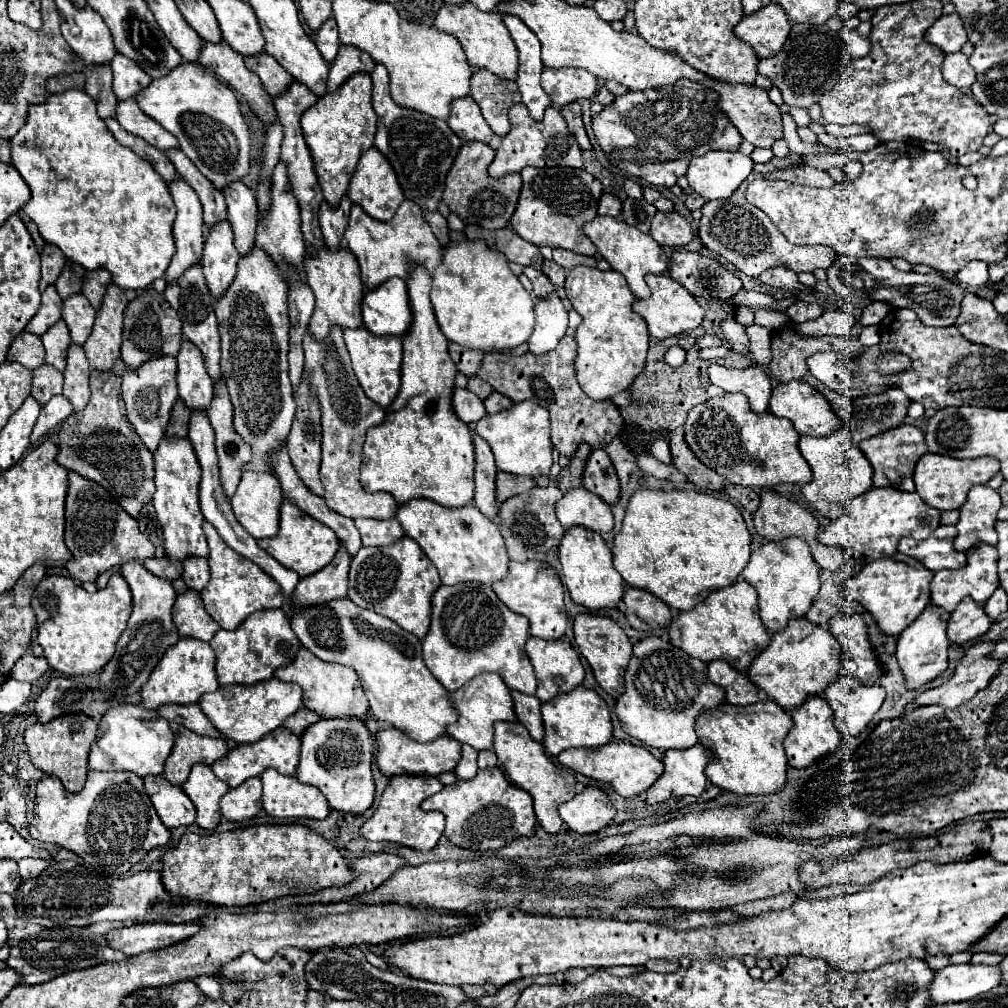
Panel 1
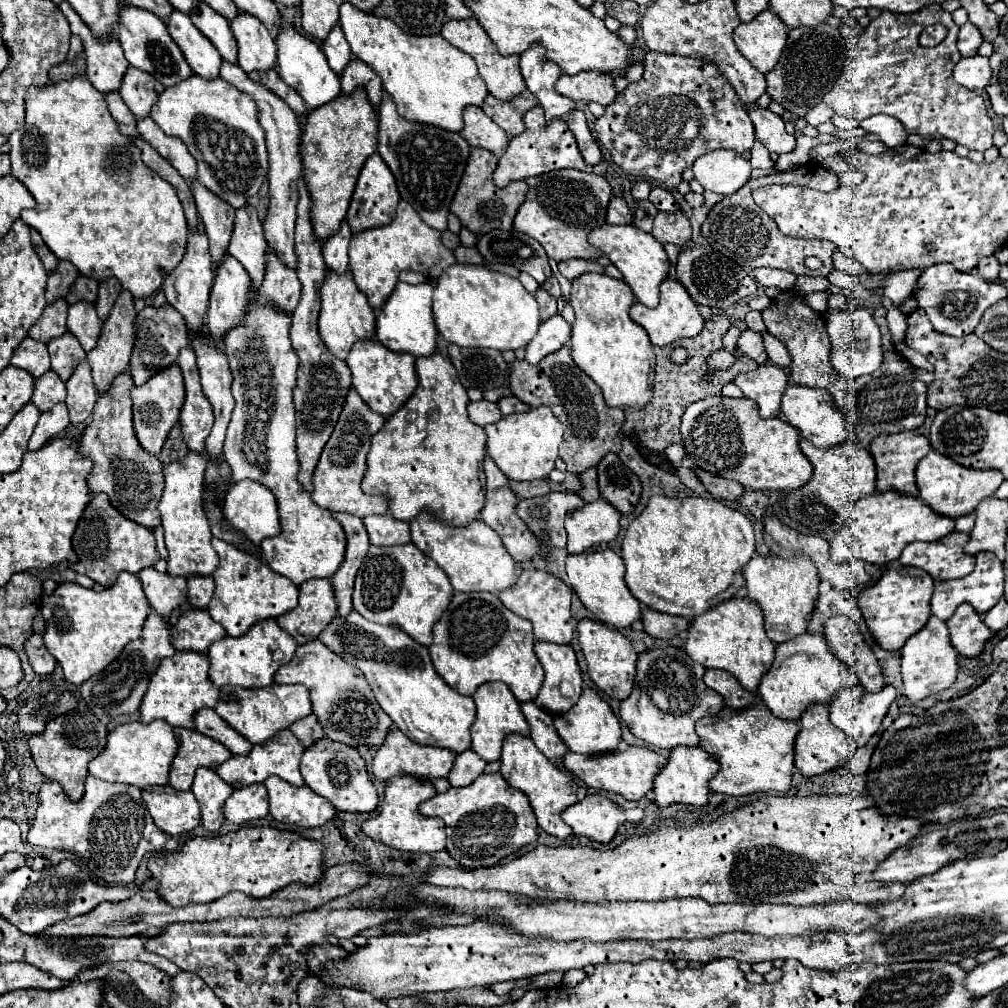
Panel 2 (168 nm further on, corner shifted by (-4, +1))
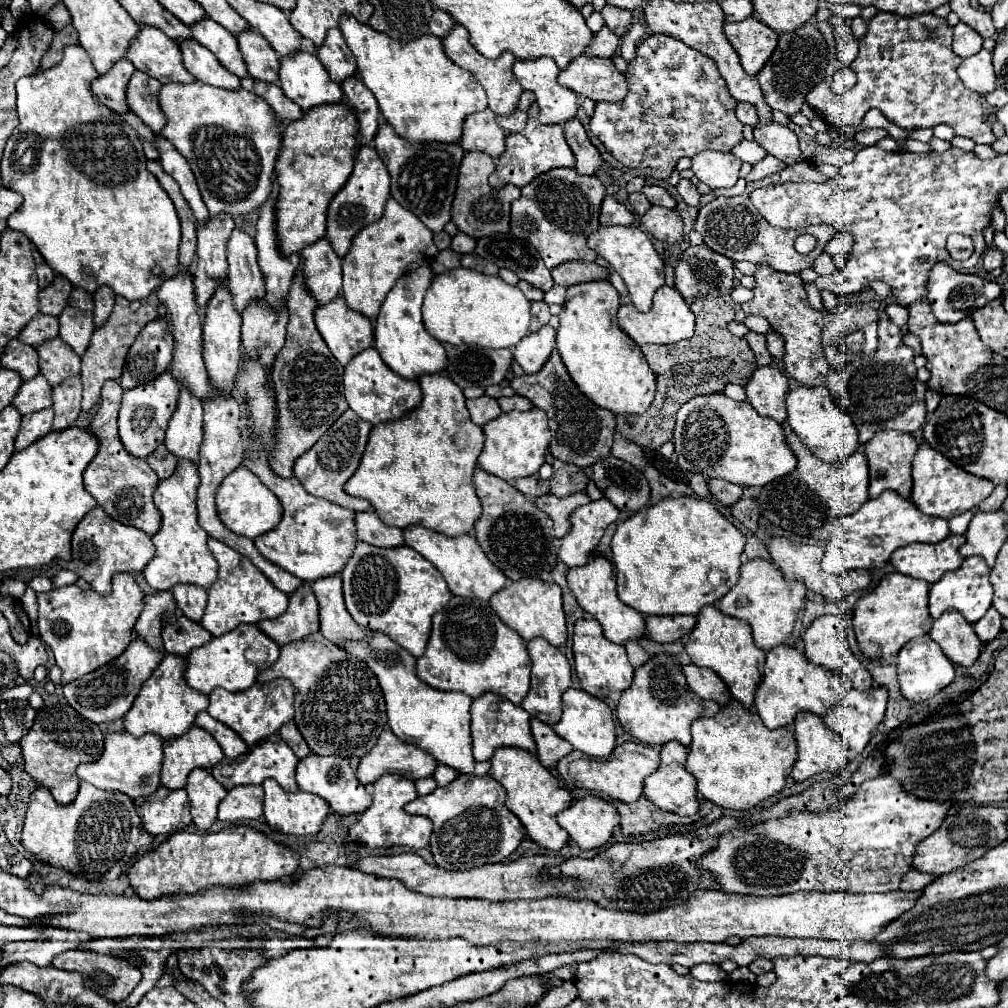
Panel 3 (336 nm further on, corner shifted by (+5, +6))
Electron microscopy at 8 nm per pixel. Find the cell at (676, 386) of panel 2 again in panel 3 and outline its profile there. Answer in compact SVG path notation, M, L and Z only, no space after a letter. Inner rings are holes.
M698 297L690 305L696 315L696 333L688 341L674 345L644 345L642 353L656 375L656 397L650 409L642 415L616 415L616 431L628 441L646 447L658 449L674 435L676 411L692 397L722 393L728 383L746 387L750 375L754 373L756 357L744 337L736 337L728 331L728 323L734 321L734 307L728 305L722 297Z

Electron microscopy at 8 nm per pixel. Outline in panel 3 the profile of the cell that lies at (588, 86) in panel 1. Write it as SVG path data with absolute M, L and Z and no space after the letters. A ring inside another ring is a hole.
M580 55L570 61L570 65L560 71L558 83L594 101L618 103L628 93L626 77L614 67L612 59L598 59L588 55Z

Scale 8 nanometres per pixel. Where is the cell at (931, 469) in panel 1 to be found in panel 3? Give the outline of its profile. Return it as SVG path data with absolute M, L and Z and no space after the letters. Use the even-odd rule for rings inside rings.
M920 445L918 453L914 455L912 463L912 477L914 477L914 489L910 501L926 515L930 517L942 517L952 519L964 511L976 509L994 489L994 485L986 479L972 477L964 469L956 467L952 461L948 461L942 453L934 451L930 445Z

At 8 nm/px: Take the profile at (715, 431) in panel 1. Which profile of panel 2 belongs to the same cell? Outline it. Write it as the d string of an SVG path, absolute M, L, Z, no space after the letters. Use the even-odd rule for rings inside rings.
M713 396L687 406L685 414L681 416L681 436L687 456L695 466L711 474L719 474L727 480L735 480L751 490L797 490L809 482L813 474L811 462L799 450L799 430L781 418L763 420L759 416L757 404L749 398Z

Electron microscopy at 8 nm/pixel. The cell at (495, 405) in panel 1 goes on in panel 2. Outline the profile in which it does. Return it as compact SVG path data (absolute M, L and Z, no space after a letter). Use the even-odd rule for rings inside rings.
M515 396L501 398L501 400L497 402L497 406L499 406L499 410L501 410L503 416L509 416L509 414L513 414L513 412L527 412L527 410L529 410L529 406L523 404L523 402L521 402L519 398L515 398Z

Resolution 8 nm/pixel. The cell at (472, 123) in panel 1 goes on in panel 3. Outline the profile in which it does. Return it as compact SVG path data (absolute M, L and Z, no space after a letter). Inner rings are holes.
M484 109L464 121L464 133L460 139L464 151L482 151L492 159L498 159L504 153L506 133L494 117L496 115L490 109Z

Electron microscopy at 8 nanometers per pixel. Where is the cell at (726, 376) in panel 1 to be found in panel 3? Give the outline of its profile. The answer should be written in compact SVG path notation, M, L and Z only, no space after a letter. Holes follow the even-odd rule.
M758 367L746 385L746 395L752 407L778 423L786 421L788 377L776 367Z

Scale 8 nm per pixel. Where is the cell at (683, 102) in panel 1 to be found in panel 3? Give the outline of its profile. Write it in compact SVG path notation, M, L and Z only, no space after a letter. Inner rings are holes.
M650 35L638 49L634 61L626 71L628 95L620 103L596 103L596 111L590 119L590 131L602 141L602 145L628 169L636 169L640 175L654 179L668 179L676 163L682 157L694 157L700 151L730 151L742 137L742 123L736 119L736 99L728 93L726 81L720 77L716 63L668 35Z

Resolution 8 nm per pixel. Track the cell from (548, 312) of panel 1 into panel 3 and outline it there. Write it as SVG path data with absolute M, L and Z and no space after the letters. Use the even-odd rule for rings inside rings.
M590 281L590 283L580 283L580 285L572 285L566 291L566 303L562 305L560 311L560 327L558 331L554 331L550 325L544 325L540 331L536 333L528 333L514 349L514 361L524 369L524 373L532 375L538 373L538 369L542 369L542 363L548 361L550 353L556 351L560 353L566 369L570 371L572 381L578 385L578 389L582 391L584 397L588 397L590 401L594 401L594 405L600 405L602 409L608 409L612 413L624 413L624 415L640 415L644 413L656 393L656 377L652 375L640 347L618 327L616 323L616 311L620 307L620 295L618 291L612 287L610 281Z

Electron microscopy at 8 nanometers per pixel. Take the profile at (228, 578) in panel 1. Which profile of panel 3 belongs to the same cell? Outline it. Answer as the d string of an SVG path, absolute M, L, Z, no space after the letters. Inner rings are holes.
M208 539L208 549L218 561L218 577L208 589L208 607L202 617L202 627L212 633L212 637L224 635L236 629L240 623L258 623L262 619L276 619L288 607L288 595L280 593L254 565L250 559L240 557L228 545ZM242 561L242 569L234 569Z

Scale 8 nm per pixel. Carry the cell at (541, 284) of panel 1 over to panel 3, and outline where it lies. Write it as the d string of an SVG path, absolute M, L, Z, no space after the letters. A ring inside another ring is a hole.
M536 301L532 303L532 325L530 325L530 331L538 331L540 327L548 325L548 319L550 319L550 311L548 311L548 305L544 301Z

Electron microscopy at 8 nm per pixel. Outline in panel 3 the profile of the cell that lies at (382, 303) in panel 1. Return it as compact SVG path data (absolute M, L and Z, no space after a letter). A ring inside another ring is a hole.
M418 267L412 273L400 277L394 289L388 293L386 301L380 307L380 315L374 325L374 345L382 357L382 361L400 377L416 381L422 375L442 373L446 369L446 351L440 341L436 341L424 329L420 307L424 293L432 281L430 267Z

